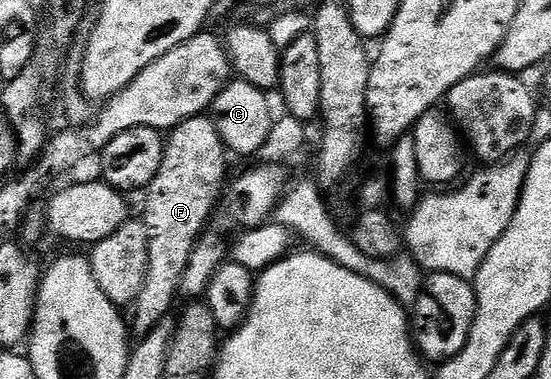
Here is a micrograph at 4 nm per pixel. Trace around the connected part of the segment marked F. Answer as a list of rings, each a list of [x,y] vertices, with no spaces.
[[[209,115],[193,116],[180,122],[174,128],[169,129],[165,141],[166,149],[164,158],[160,162],[160,170],[156,174],[156,178],[152,178],[150,185],[144,189],[144,196],[146,196],[144,223],[148,230],[146,285],[128,308],[128,328],[138,338],[146,336],[157,324],[163,323],[169,317],[166,315],[169,314],[174,299],[179,299],[182,279],[186,273],[188,262],[192,258],[194,245],[198,243],[198,237],[207,231],[206,223],[209,222],[213,212],[215,215],[220,204],[220,197],[224,192],[224,185],[228,180],[228,175],[226,176],[228,153],[216,130],[214,121]]]

